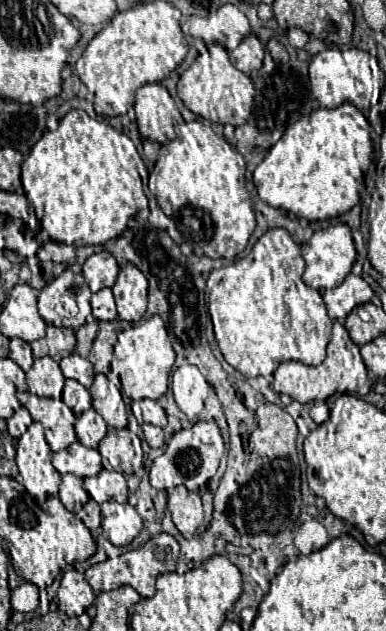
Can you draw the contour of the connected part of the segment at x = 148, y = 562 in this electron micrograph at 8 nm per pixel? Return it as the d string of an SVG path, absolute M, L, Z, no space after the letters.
M160 533L158 537L150 539L146 545L142 545L142 547L138 547L134 551L128 551L128 553L124 553L120 557L106 559L102 563L96 563L96 565L88 567L84 575L86 575L86 581L90 583L90 587L94 589L94 593L112 591L112 589L118 589L122 585L130 585L140 593L140 597L152 597L156 593L154 583L156 583L158 575L176 569L178 553L180 553L178 541L168 533Z

